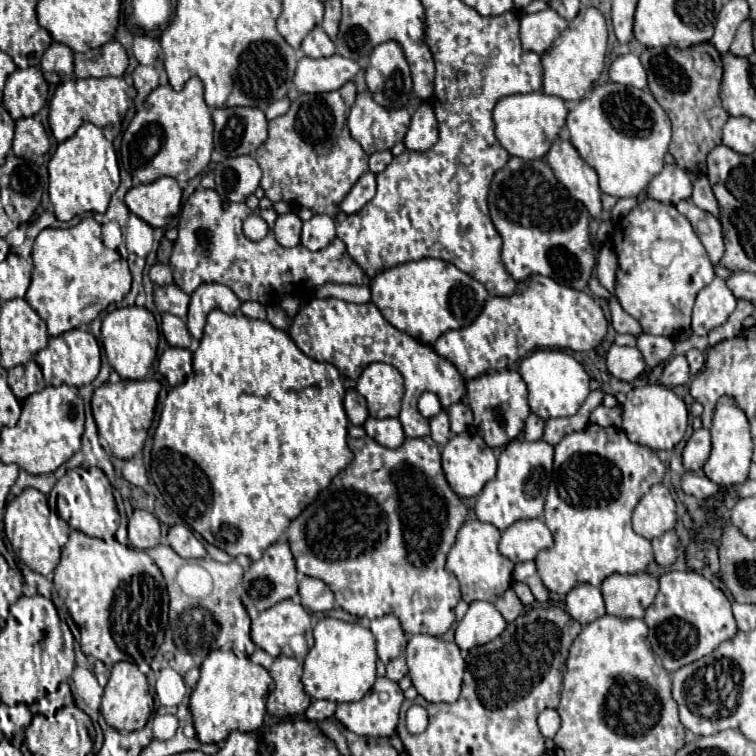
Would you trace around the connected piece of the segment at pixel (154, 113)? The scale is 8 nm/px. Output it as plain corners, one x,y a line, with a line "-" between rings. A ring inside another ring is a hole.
192,77
182,91
174,91
170,85
156,87
144,101
144,107
136,111
122,137
122,165
144,185
160,177
190,181
200,175
210,163
210,155
214,149
212,131
212,115
204,101
204,85
198,77

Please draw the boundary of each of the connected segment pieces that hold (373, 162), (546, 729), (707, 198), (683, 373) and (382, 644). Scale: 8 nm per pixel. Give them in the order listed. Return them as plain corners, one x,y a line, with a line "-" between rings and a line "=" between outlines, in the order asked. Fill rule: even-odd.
380,151
380,153
372,153
370,155
370,171
372,173
380,173
384,171
384,167
392,161
392,153
390,151
=
554,709
542,711
540,717
538,717
538,727
540,727
540,731
542,731
544,737
554,737
554,733
556,733
558,727
560,727
560,717
558,717
558,713
556,713
=
698,175
694,181
694,193
692,193
692,201
696,207
712,213
712,215
718,215
718,201
710,189
710,183
708,183
708,177
706,175
=
676,355
672,357
668,363
664,363
662,375
660,375
660,383
664,387
678,387
684,385
688,381
688,361
684,355
=
384,615
380,619
374,619
370,625
370,631
376,637
376,651
382,663
392,661
406,651
408,635
402,631
400,621
396,617

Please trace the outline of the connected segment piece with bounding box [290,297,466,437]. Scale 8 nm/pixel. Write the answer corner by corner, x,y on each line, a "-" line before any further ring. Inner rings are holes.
336,297
312,299
294,317
290,337
314,361
332,363
342,377
358,379
364,367
376,361
396,367
404,377
404,389
406,389
402,399
402,411
400,411
400,423
404,427
406,437
430,435
430,423
418,413
418,407
416,407
424,391
436,393
444,411
448,411
450,405
460,403
466,393
464,377
458,371
454,373
454,365
450,361
444,361
444,357
440,357
432,347
394,329
382,317
382,313
374,303
356,305

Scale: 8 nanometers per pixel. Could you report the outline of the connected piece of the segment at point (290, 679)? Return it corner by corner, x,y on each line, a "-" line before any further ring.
280,655
274,659
270,675
274,679
274,691
270,693
266,703
268,713
276,717
292,717
304,713
312,699
300,685
302,665
294,657

